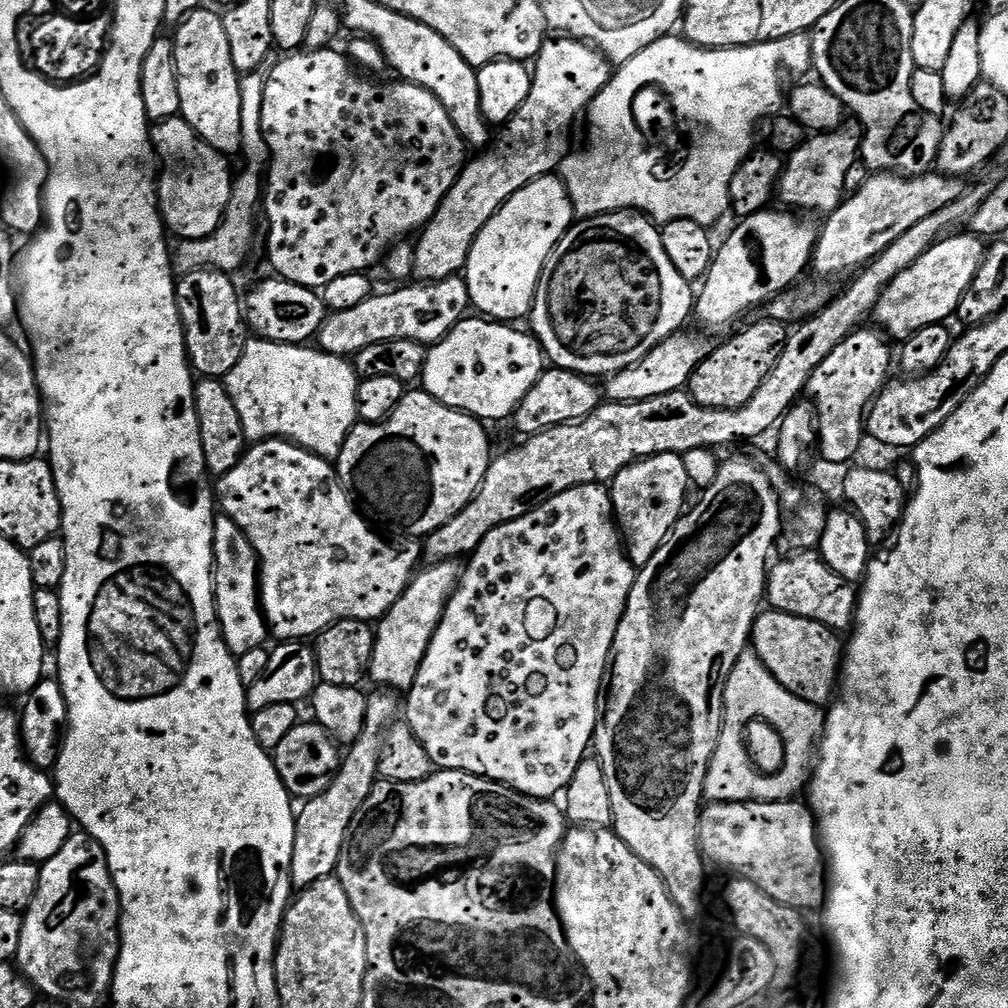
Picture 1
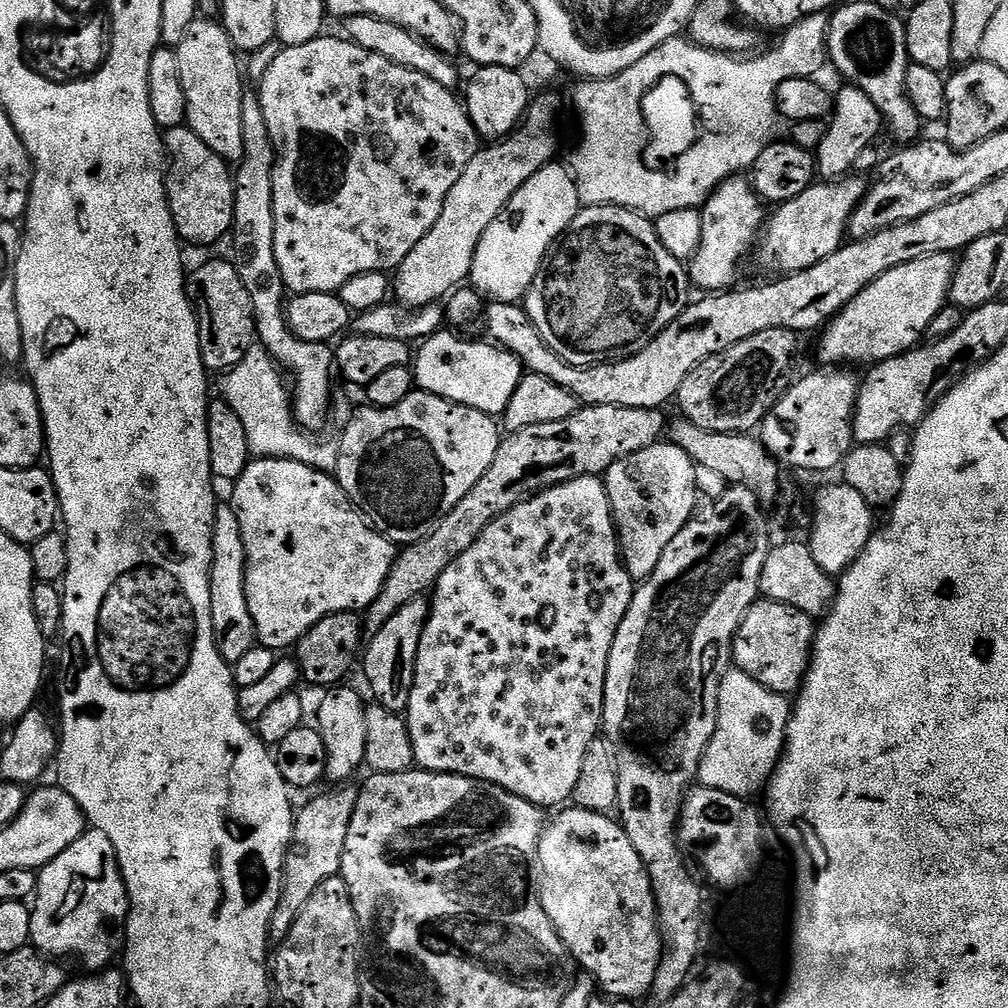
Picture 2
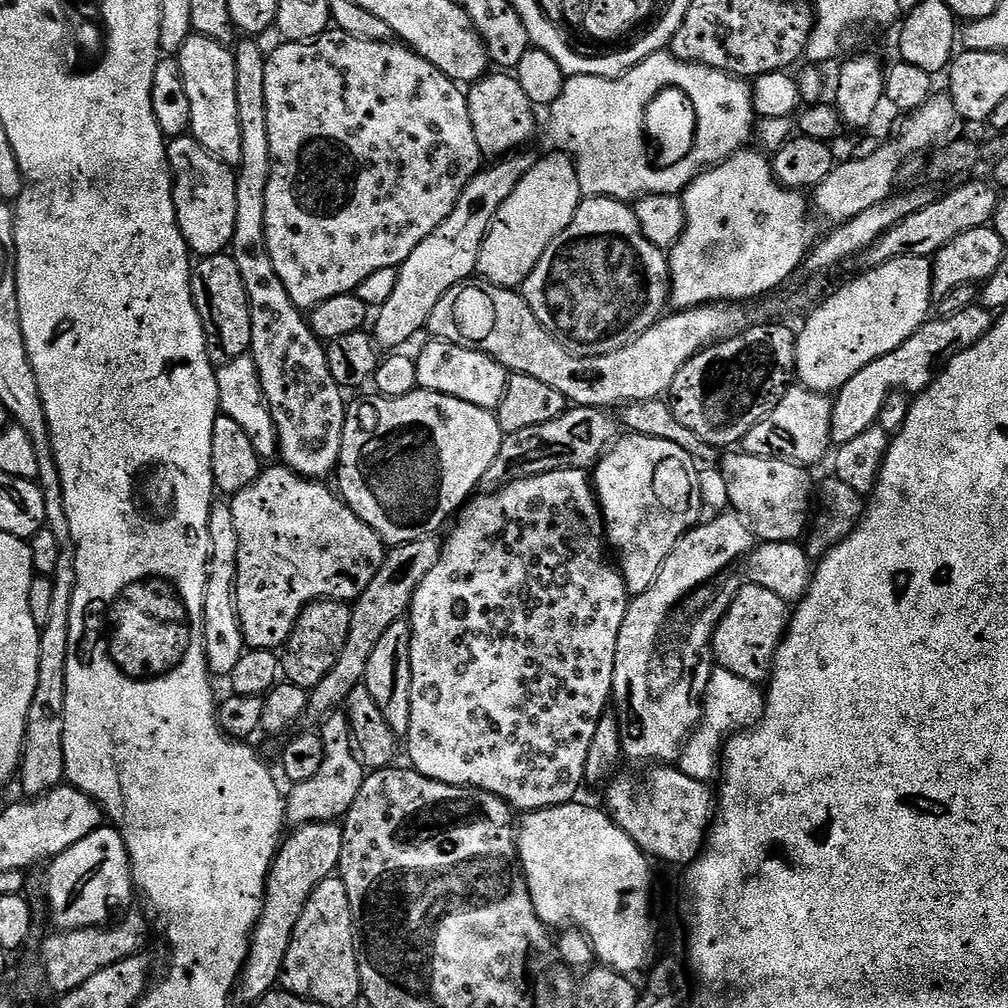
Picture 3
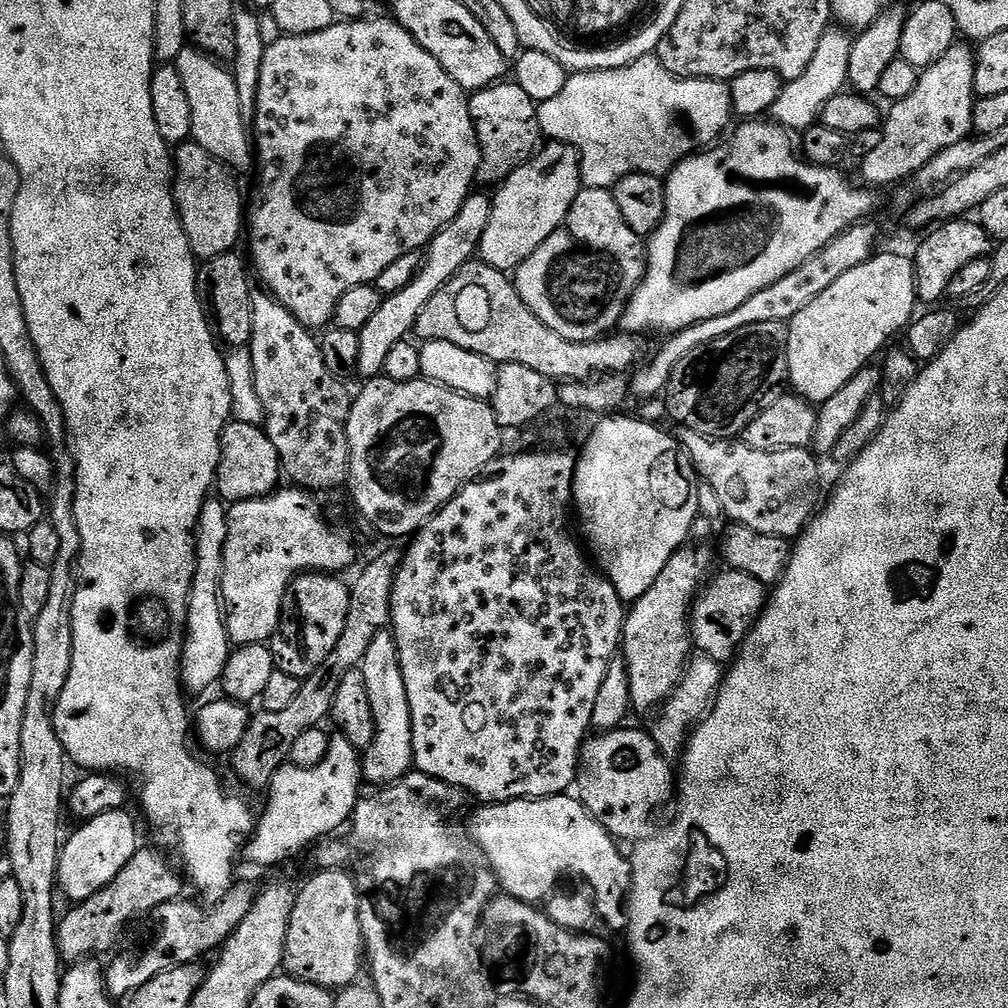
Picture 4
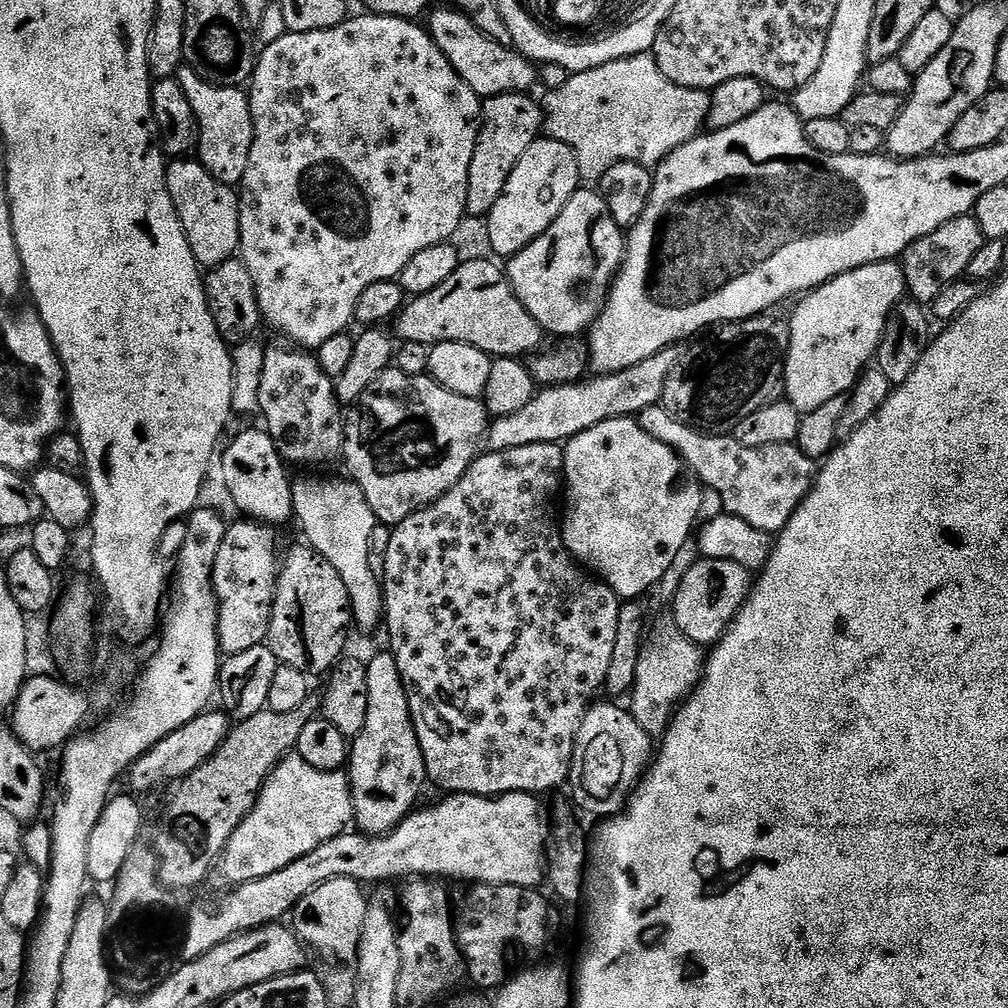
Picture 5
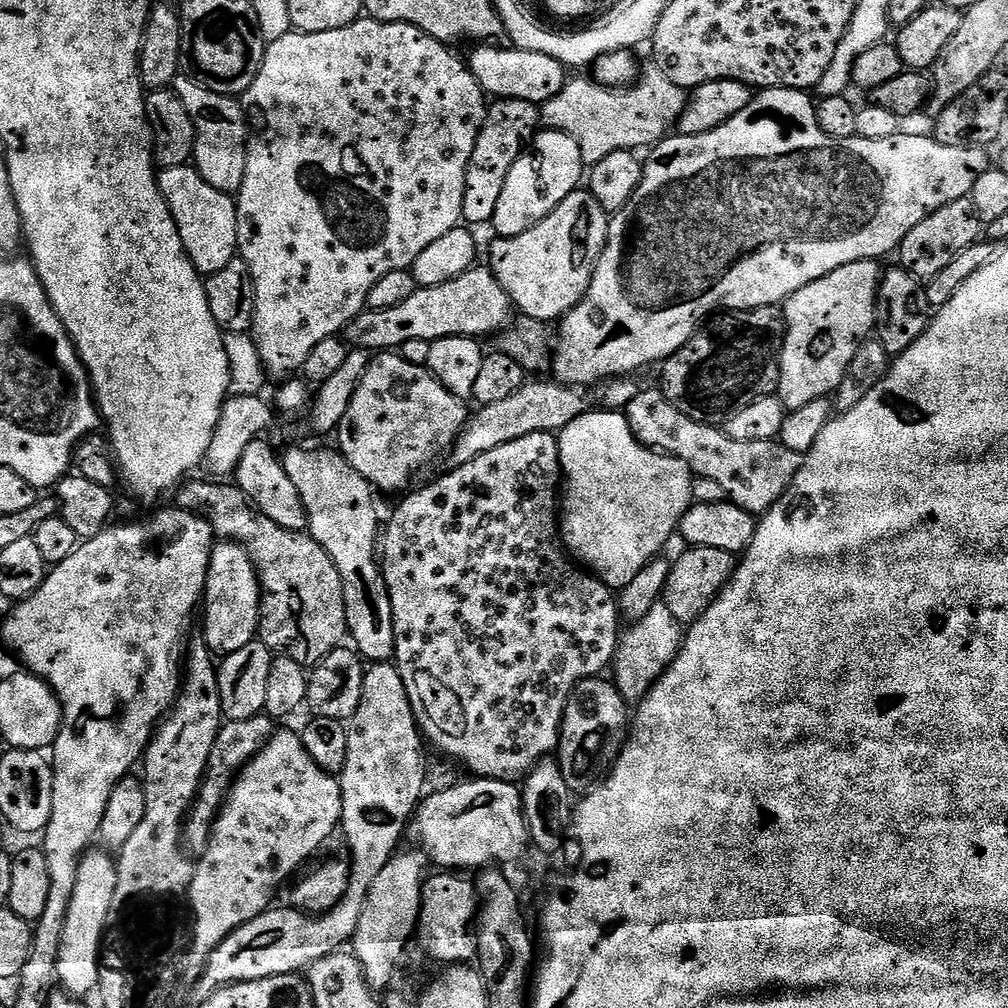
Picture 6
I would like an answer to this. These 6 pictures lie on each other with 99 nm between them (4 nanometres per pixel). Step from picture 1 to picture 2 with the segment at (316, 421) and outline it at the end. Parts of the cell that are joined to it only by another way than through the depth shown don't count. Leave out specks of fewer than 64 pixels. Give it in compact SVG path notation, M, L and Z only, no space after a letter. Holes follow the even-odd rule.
M253 346L238 362L238 366L229 368L224 380L222 398L238 414L238 422L246 430L248 451L253 457L266 460L293 460L302 462L319 472L335 473L339 443L319 444L316 438L305 432L292 414L292 397L285 373L264 348Z

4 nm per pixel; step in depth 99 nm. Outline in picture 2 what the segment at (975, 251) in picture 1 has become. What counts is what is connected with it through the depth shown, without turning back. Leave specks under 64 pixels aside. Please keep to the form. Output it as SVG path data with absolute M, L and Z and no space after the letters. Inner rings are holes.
M947 252L914 258L914 262L886 270L828 321L820 340L821 358L832 364L828 366L871 366L917 347L925 339L934 314L946 307L957 267L957 257Z

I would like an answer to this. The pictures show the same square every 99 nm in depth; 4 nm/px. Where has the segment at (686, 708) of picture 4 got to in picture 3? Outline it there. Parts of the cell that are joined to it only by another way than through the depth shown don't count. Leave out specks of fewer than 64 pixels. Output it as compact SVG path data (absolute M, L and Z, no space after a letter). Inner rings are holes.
M713 667L704 695L704 713L680 752L680 772L695 780L711 781L711 776L713 779L717 775L722 763L722 753L728 739L741 730L753 727L764 715L764 697L765 693L757 685L746 682L746 678L738 678L738 674L730 674L730 670L725 668Z

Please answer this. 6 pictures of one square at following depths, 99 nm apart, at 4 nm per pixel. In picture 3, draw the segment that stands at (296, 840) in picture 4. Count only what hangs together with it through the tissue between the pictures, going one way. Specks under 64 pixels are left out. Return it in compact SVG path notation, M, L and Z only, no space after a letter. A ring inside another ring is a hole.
M337 710L323 721L318 735L324 740L324 757L322 758L322 770L314 774L306 782L295 785L286 796L286 820L289 825L323 824L336 822L344 817L354 806L354 798L358 798L358 790L362 790L366 770L356 757L356 751L352 745L352 731L347 715Z

